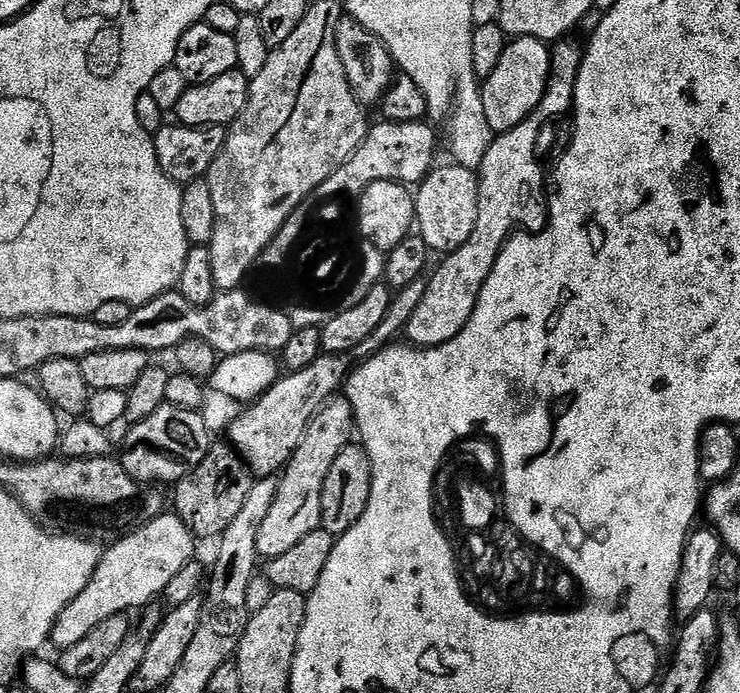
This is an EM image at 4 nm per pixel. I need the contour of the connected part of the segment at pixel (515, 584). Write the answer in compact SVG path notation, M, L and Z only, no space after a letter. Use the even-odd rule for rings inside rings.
M472 428L472 432L464 432L464 436L456 436L456 440L452 440L452 444L448 444L448 448L444 448L444 452L440 452L440 460L436 460L436 468L432 468L432 480L428 480L428 516L432 516L432 525L436 528L436 532L440 532L440 541L448 548L448 556L452 559L452 573L456 576L456 588L460 588L460 596L464 596L464 604L468 604L468 608L472 608L472 612L480 612L480 616L484 616L484 620L493 620L495 624L512 624L512 620L528 620L528 616L580 616L580 612L584 612L584 608L598 602L598 597L592 596L592 592L588 592L584 580L580 580L580 576L576 576L576 572L572 572L571 566L565 560L560 560L560 556L556 556L556 552L548 552L548 548L544 548L544 544L536 544L536 540L532 540L532 536L528 536L528 532L524 532L524 528L520 528L520 524L516 524L508 500L508 464L504 464L504 448L500 445L500 440L496 440L496 436L492 436L492 432L484 432L484 428ZM466 438L474 440L474 442L482 442L482 440L492 442L494 450L498 454L502 454L502 474L506 476L500 484L480 486L494 502L492 520L482 528L474 528L474 526L466 524L464 514L462 514L460 488L442 488L442 456L446 454L446 450L450 446L466 446Z

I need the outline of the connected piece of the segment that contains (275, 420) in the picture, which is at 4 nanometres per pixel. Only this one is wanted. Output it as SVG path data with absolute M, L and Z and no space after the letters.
M421 278L410 282L410 286L399 289L392 297L386 318L382 318L378 330L374 330L374 334L370 334L370 338L366 338L362 346L354 346L352 352L319 356L317 360L310 362L306 370L281 375L271 388L245 407L248 409L241 416L233 418L232 425L228 428L227 443L236 449L245 464L251 468L253 477L276 476L287 465L288 459L298 450L302 438L307 434L311 421L339 393L336 391L345 387L357 363L366 361L376 352L389 347L399 337L396 335L399 332L401 335L407 329L410 318L414 318L414 310L418 310L418 302L422 302L422 294L426 294L427 285L427 279Z

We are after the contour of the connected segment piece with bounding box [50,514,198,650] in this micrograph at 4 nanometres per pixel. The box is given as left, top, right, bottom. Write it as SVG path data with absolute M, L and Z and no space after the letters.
M175 514L153 515L129 536L121 536L119 540L109 543L103 549L96 567L98 574L90 578L86 590L82 590L82 594L78 594L78 598L74 598L74 602L70 602L70 606L66 606L66 610L62 610L62 614L54 622L50 637L51 647L63 650L75 646L77 642L82 642L82 638L86 638L86 634L90 634L90 630L94 630L94 626L106 622L106 618L131 613L131 608L143 609L155 601L152 600L155 596L157 598L163 597L166 586L170 586L170 582L178 574L178 570L193 563L195 556L192 555L195 554L196 547L198 547L196 537L188 529L186 522L182 522L182 518Z

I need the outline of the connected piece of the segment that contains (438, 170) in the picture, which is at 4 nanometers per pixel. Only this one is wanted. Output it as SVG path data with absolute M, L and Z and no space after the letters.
M452 162L450 166L435 167L432 172L422 180L417 187L414 199L416 202L416 228L422 236L428 248L439 254L453 252L459 246L465 244L466 240L474 232L474 225L478 222L478 186L479 177L470 168L462 167Z

